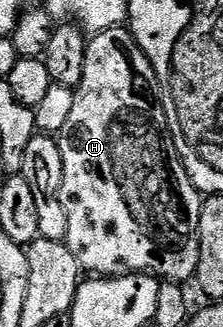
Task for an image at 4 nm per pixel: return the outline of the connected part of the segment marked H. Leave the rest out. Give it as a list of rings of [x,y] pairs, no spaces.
[[[119,27],[103,30],[89,40],[86,47],[86,67],[82,67],[82,79],[75,87],[74,107],[66,118],[66,127],[58,135],[62,151],[62,187],[60,198],[62,207],[66,207],[66,244],[78,259],[81,270],[85,274],[97,277],[125,277],[131,273],[151,273],[168,283],[188,283],[196,276],[196,268],[200,262],[200,206],[202,193],[198,188],[189,166],[178,155],[178,147],[174,143],[174,135],[170,131],[168,116],[164,110],[164,102],[160,92],[160,81],[156,77],[150,59],[137,43],[131,28]]]

